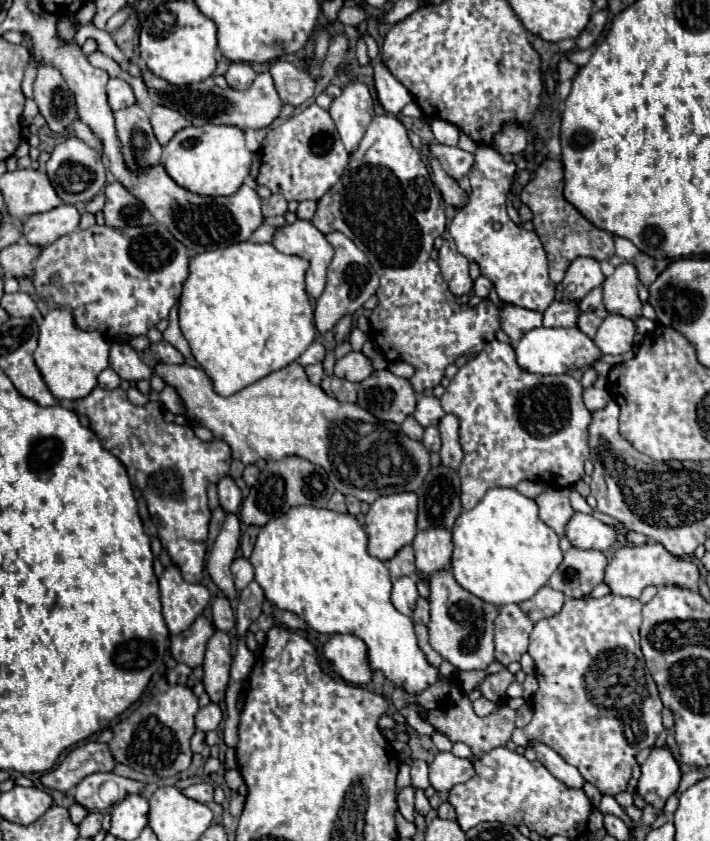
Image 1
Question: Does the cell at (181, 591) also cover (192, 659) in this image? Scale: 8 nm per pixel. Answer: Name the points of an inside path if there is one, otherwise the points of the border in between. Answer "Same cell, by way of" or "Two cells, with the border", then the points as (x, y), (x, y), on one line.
Two cells, with the border (171, 634), (180, 634), (183, 633), (185, 630), (188, 630), (192, 626), (192, 623), (196, 620), (196, 617), (199, 617), (202, 614)

